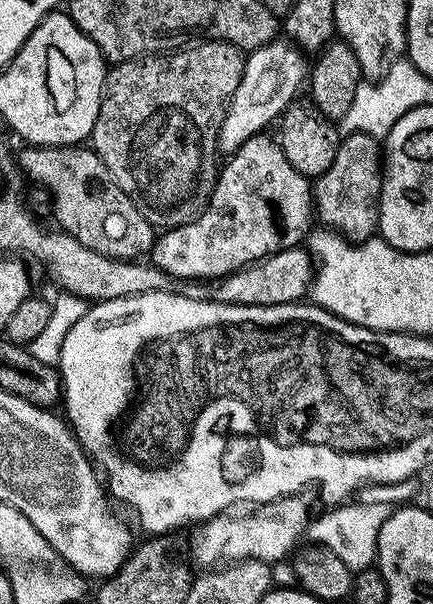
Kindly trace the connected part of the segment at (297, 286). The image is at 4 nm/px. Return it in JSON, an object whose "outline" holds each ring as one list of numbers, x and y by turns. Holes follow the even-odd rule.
{"outline":[[292,247,273,253,254,265,247,265,231,273,228,277,216,280,214,284,191,283,186,286,192,302,203,303,210,298,220,305,252,305,253,307,273,307,274,305,293,305,308,296,313,280,313,259,306,251],[212,288,212,289,211,289],[211,293,211,297,209,296]]}

